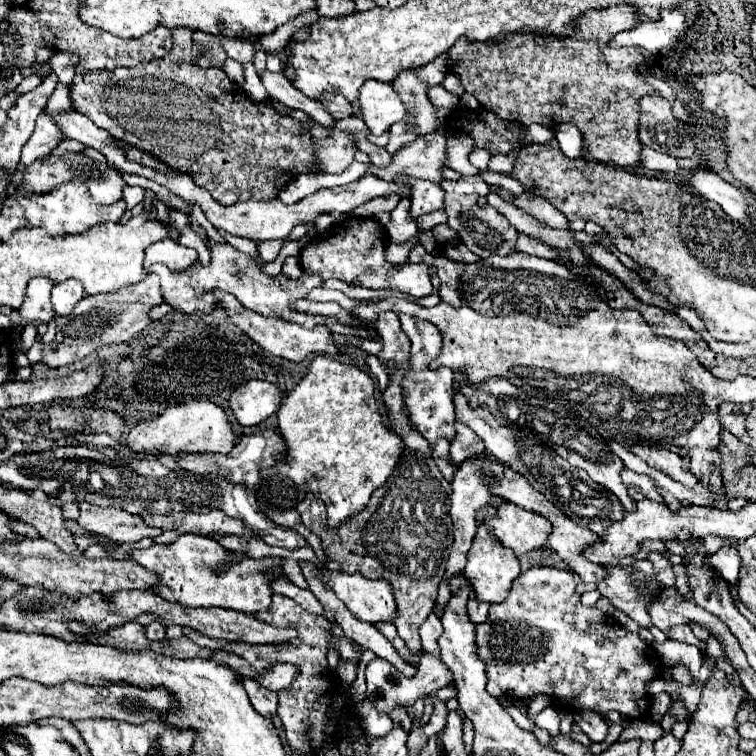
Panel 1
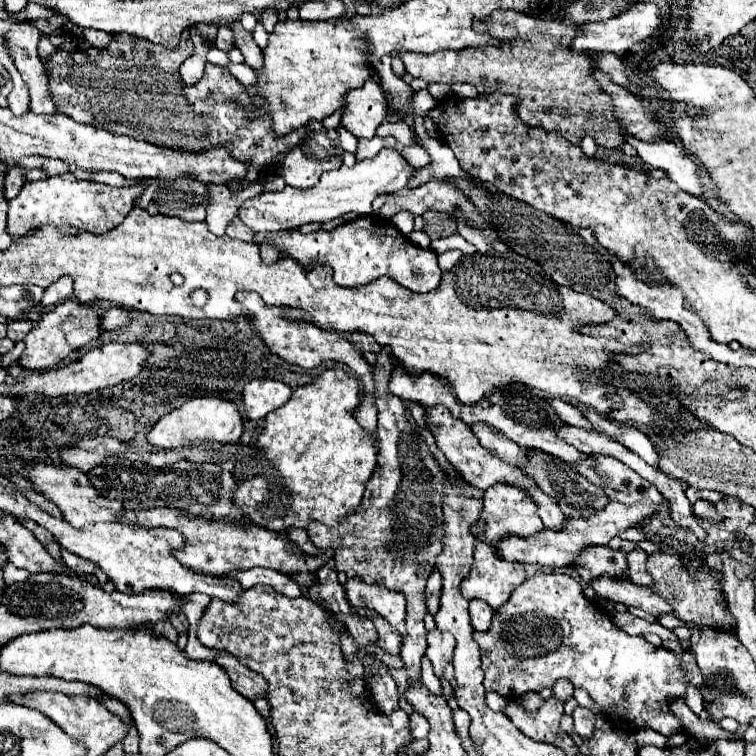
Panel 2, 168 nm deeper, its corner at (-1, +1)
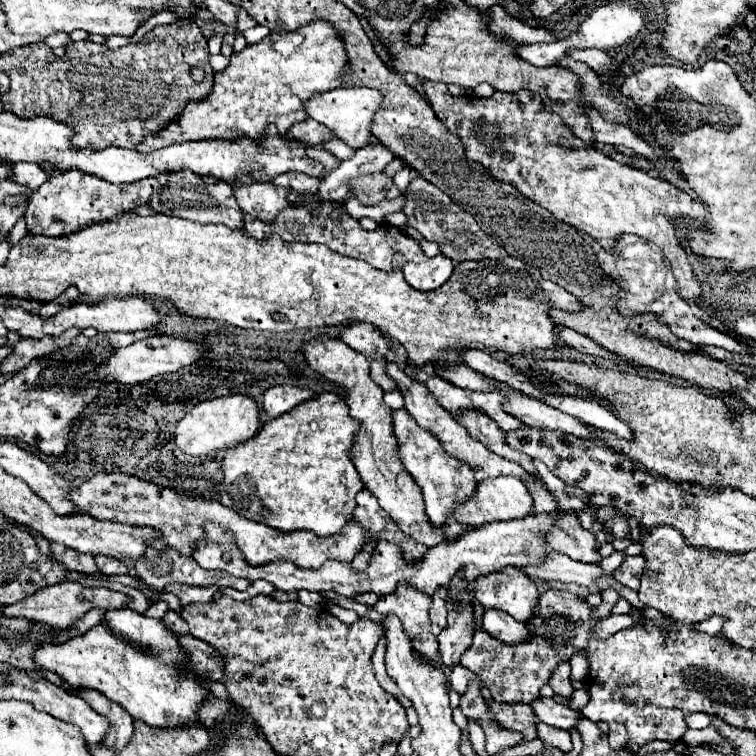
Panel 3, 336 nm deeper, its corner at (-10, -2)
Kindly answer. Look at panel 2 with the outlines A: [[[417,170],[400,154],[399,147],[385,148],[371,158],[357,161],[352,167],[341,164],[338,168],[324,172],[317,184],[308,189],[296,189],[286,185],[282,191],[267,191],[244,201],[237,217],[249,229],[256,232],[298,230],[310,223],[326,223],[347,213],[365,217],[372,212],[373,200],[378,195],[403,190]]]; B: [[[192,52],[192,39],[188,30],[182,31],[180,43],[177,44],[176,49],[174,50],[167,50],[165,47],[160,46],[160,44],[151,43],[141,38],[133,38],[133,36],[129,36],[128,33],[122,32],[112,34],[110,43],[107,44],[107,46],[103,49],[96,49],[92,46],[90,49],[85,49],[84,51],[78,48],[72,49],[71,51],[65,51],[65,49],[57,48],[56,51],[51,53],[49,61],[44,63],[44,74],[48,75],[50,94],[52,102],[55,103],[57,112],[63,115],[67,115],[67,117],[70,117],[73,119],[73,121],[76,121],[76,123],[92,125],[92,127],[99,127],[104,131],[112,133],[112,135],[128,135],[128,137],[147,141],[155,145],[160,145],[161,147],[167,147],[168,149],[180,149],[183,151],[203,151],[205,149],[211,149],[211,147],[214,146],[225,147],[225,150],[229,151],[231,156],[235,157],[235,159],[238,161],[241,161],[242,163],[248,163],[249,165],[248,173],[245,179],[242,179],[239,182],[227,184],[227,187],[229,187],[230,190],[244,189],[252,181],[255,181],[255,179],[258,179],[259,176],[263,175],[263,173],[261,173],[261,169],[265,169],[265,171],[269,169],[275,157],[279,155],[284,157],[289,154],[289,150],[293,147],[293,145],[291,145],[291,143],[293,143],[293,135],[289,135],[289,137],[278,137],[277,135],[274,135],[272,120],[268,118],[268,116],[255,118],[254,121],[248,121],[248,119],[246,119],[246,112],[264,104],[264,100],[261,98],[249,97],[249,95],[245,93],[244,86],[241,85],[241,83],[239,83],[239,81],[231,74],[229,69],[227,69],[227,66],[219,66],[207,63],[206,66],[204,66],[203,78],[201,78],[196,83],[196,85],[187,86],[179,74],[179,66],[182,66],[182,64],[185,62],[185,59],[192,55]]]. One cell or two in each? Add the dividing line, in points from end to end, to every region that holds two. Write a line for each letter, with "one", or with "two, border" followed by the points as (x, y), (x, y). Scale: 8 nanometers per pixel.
A: one
B: one

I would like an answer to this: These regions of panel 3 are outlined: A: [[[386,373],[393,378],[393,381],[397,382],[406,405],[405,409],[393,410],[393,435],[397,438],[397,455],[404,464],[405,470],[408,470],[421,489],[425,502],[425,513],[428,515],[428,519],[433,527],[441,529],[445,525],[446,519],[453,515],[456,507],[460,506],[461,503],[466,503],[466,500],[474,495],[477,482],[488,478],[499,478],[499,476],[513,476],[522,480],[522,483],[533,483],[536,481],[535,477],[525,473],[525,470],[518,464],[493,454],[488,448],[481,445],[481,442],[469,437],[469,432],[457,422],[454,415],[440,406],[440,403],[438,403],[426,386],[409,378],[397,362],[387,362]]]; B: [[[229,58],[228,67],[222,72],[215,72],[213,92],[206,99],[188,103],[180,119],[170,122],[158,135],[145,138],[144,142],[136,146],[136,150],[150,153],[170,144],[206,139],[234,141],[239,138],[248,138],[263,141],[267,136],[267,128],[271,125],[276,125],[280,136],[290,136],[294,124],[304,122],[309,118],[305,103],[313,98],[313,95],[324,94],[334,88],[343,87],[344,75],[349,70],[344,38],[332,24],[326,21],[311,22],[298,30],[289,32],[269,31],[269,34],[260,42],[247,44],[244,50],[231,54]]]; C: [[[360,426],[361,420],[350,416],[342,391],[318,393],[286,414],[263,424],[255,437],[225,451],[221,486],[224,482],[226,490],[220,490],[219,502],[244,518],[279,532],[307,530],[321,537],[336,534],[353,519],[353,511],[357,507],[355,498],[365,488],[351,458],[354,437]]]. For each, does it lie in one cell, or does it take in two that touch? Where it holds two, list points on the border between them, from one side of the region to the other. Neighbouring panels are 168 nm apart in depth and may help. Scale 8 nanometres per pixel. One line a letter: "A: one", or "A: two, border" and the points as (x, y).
A: two, border (406, 409), (450, 454), (459, 458), (468, 467), (477, 481)
B: one
C: one

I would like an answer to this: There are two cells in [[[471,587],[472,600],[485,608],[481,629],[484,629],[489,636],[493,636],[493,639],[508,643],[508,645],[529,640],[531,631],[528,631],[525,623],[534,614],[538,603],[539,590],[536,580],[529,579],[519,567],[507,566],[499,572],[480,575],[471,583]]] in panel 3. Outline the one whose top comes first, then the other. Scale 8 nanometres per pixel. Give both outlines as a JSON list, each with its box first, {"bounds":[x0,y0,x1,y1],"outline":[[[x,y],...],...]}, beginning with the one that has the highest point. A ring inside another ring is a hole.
[{"bounds":[472,566,539,623],"outline":[[[507,566],[499,572],[480,575],[472,587],[472,600],[485,609],[495,608],[526,623],[535,612],[539,590],[536,580],[529,579],[519,567]]]},{"bounds":[481,608,531,645],"outline":[[[488,608],[484,609],[483,614],[481,629],[499,642],[508,643],[508,645],[518,644],[528,641],[531,637],[531,631],[528,631],[525,623],[518,622],[502,610]]]}]

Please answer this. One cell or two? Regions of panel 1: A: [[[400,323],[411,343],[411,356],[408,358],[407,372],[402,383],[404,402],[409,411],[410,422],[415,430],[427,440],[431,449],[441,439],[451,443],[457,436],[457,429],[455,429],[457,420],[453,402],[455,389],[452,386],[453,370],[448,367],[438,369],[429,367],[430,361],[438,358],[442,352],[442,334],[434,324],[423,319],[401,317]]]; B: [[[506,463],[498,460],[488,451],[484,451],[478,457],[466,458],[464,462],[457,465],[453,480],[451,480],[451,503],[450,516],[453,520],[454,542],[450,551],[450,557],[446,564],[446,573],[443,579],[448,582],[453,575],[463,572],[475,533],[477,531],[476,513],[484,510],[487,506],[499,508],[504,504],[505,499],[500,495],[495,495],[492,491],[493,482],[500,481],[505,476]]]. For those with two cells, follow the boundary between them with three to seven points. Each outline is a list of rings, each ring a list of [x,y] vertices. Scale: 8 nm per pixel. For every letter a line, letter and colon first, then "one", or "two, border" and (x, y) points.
A: one
B: one

